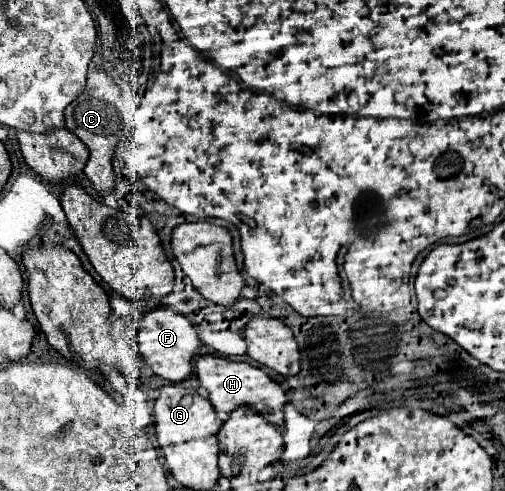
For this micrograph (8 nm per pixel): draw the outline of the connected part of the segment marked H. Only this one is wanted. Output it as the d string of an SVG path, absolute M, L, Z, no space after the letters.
M198 356L196 358L196 376L200 386L204 386L210 394L210 402L218 412L230 414L238 406L248 406L254 412L262 414L270 424L282 426L284 424L284 406L286 406L286 392L274 382L266 372L260 368L246 364L246 362L230 362L228 358L220 356Z

